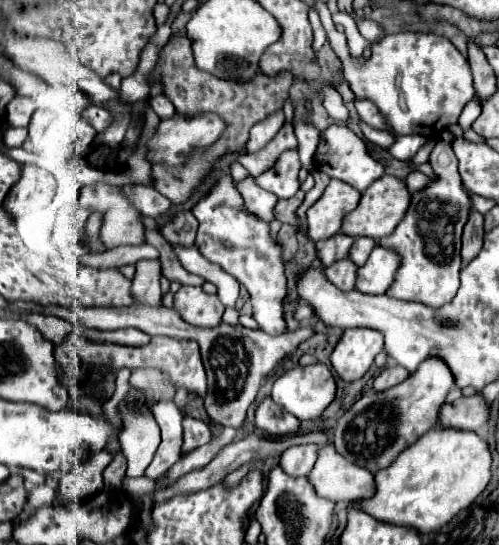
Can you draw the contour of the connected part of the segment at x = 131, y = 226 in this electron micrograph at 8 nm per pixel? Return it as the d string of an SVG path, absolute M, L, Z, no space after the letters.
M106 183L84 185L80 201L90 211L104 213L100 239L108 249L144 243L146 227L140 221L140 213L120 193L120 187Z

